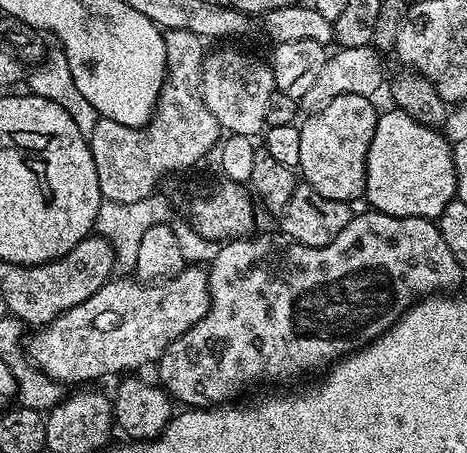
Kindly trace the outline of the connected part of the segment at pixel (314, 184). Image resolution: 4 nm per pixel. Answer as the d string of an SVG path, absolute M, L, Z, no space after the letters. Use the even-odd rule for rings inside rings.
M347 93L344 96L335 97L334 100L328 101L326 105L321 106L319 110L313 111L304 122L301 121L299 140L301 141L299 164L297 166L301 179L316 192L321 193L322 196L330 200L338 200L339 202L354 202L354 199L361 199L365 188L365 160L369 152L370 142L374 136L374 128L377 127L377 120L379 118L379 109L376 110L375 106L371 103L372 100L369 97L358 96L357 93Z

